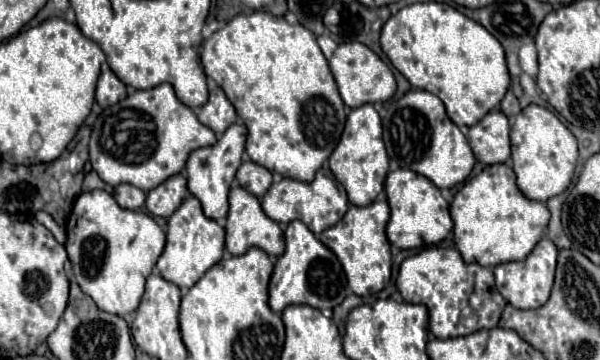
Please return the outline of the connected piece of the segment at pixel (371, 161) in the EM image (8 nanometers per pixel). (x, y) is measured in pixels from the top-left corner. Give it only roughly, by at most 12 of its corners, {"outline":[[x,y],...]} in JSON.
{"outline":[[348,114],[330,170],[354,206],[374,202],[388,174],[380,116]]}

